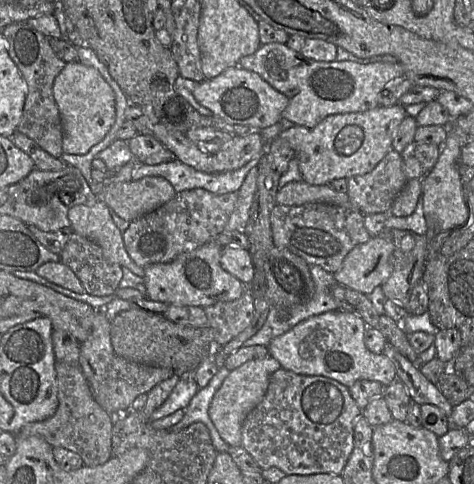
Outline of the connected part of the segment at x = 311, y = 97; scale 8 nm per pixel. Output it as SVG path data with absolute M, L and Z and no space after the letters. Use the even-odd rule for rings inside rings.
M283 43L261 44L255 53L242 57L238 67L257 73L274 89L286 95L289 102L281 118L307 127L332 114L363 112L379 106L381 91L391 82L404 78L403 68L398 62L316 61Z

